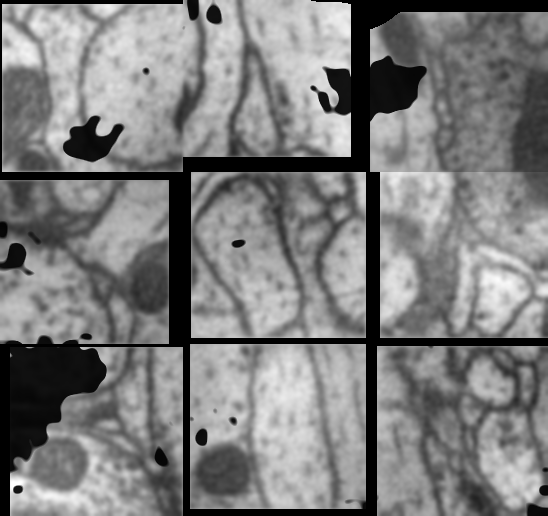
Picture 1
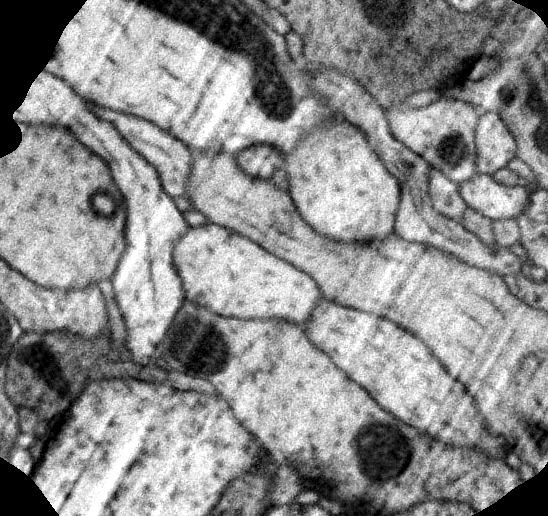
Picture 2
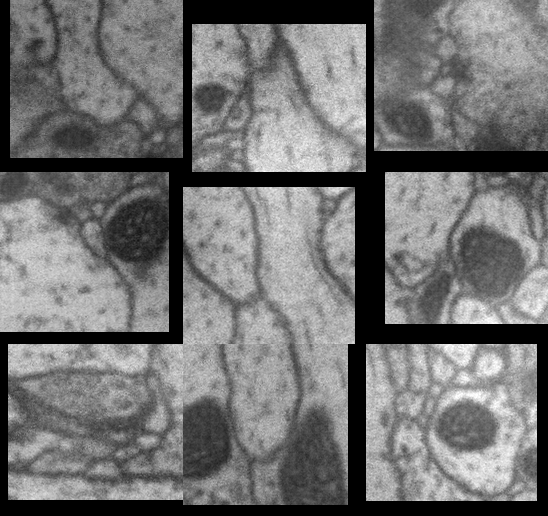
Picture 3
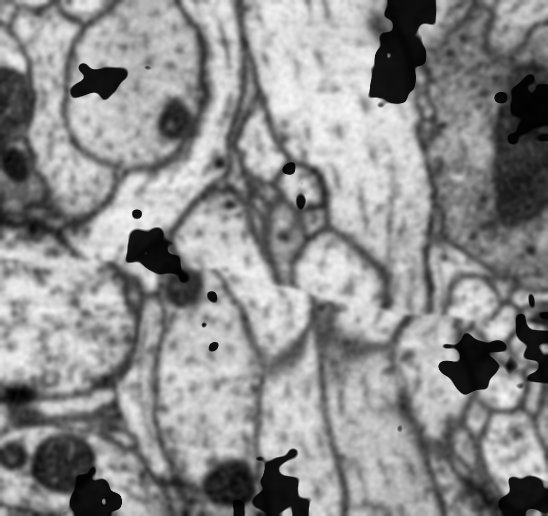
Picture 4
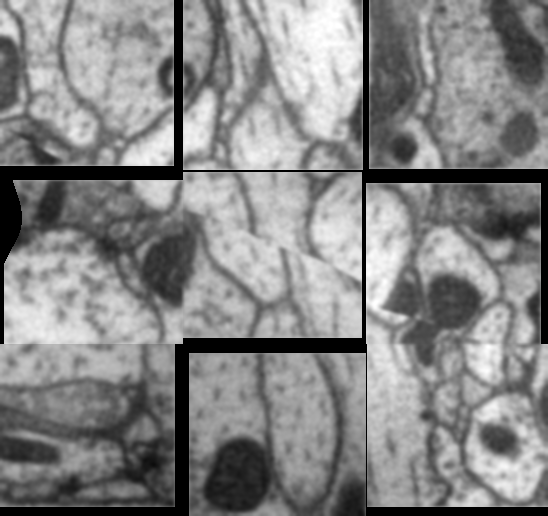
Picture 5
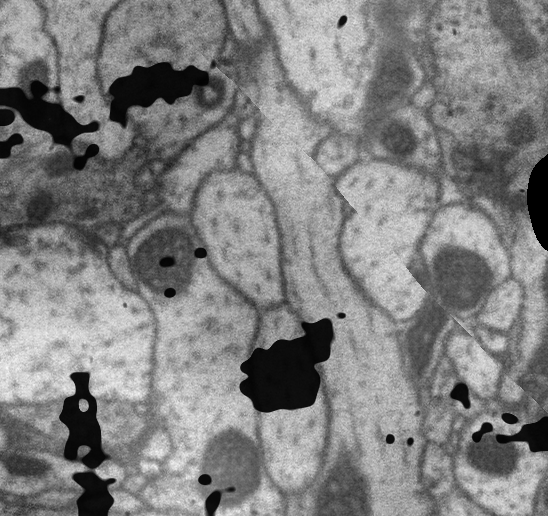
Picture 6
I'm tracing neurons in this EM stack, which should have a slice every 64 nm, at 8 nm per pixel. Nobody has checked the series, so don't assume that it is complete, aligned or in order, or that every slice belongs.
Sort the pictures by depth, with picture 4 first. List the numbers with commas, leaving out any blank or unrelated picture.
4, 1, 2, 5, 6, 3

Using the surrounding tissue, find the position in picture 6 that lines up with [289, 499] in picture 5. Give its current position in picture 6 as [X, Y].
[279, 498]

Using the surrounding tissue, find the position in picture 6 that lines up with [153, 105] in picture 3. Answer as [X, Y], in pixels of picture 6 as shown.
[154, 131]

